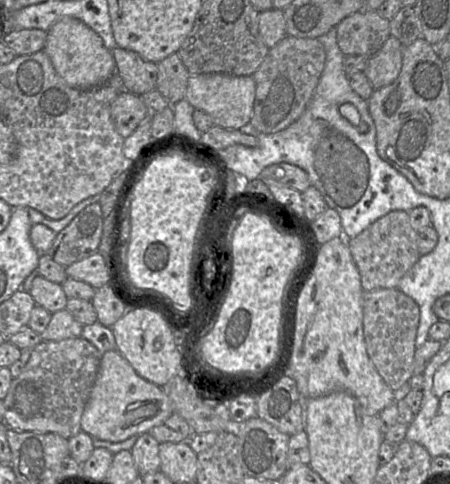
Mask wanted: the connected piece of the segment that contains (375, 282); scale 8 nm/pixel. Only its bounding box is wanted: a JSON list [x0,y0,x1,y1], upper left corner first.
[347,210,421,291]

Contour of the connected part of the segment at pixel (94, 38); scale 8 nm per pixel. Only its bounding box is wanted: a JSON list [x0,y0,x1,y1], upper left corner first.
[44,17,116,90]

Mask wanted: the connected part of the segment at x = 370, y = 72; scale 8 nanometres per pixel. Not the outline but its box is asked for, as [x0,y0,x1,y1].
[364,36,403,90]

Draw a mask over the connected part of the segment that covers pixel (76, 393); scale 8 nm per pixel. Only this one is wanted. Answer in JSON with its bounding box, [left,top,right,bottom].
[3,337,102,439]

